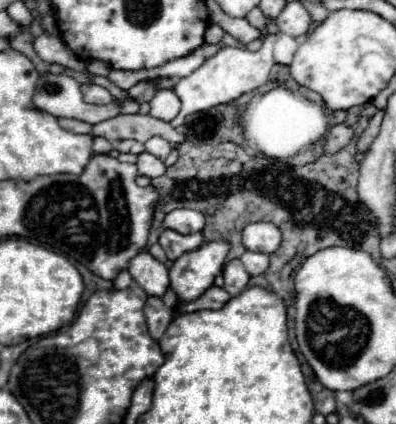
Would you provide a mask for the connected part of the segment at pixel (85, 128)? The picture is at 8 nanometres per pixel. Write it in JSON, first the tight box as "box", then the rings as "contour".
{"box":[59,118,93,134],"contour":[[[61,118],[59,124],[61,124],[61,128],[69,130],[69,132],[75,132],[75,134],[91,134],[91,128],[93,128],[91,124],[75,120],[75,118]]]}

